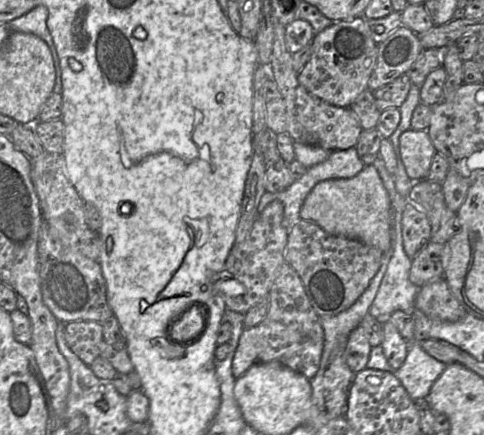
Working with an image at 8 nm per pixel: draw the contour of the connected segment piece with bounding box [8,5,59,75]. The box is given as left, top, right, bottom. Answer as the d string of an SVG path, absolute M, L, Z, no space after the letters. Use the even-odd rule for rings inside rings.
M38 5L24 15L10 21L10 31L19 31L34 34L45 41L51 50L54 66L59 71L58 55L47 27L48 10L45 5Z

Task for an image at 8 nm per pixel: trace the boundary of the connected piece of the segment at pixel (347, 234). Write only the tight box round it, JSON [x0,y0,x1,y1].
[300,164,392,252]

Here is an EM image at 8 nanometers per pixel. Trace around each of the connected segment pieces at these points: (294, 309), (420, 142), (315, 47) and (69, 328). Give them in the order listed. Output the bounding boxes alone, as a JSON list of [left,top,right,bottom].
[[231,263,324,379],[399,130,437,180],[298,16,377,108],[64,321,102,365]]

